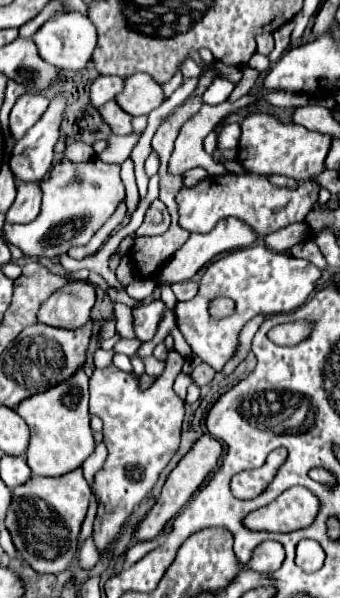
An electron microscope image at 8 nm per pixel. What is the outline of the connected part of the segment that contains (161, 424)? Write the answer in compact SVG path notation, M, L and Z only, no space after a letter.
M175 350L171 351L163 374L147 390L139 388L137 374L123 372L113 364L103 370L97 368L89 378L89 414L103 420L103 442L109 452L103 468L93 478L93 494L99 502L93 520L93 542L99 552L115 540L131 510L151 492L159 472L179 448L185 402L173 392L173 383L182 371L185 358Z

